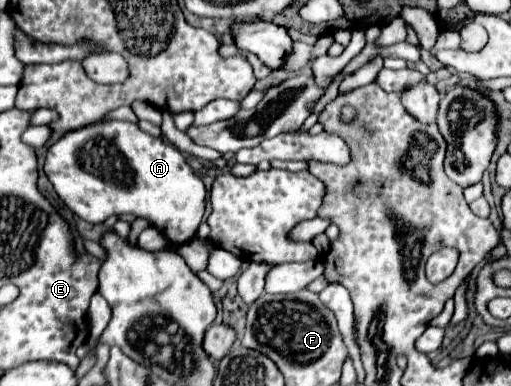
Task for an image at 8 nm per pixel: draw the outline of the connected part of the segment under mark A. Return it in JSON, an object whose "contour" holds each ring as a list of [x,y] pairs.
{"contour":[[[97,121],[75,131],[67,131],[49,151],[45,159],[45,175],[51,181],[59,199],[81,219],[89,223],[103,223],[109,215],[137,213],[159,229],[173,245],[191,241],[205,213],[205,185],[189,167],[179,149],[161,137],[151,137],[139,125],[129,121]]]}

